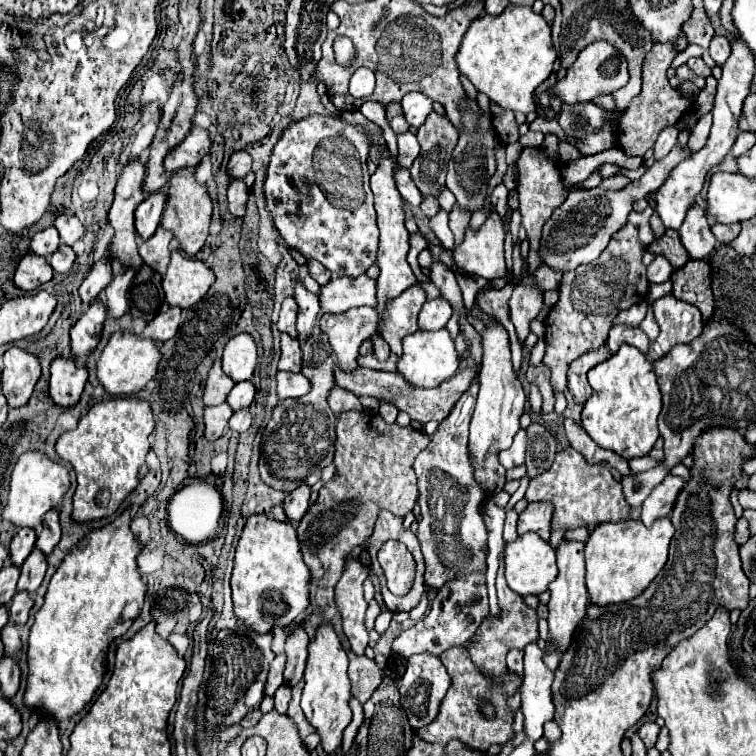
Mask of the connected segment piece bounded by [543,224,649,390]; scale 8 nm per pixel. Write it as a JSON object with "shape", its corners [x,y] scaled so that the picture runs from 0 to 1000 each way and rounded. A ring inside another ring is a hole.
{"shape":[[[827,296],[821,304],[816,304],[813,312],[808,312],[806,325],[784,349],[774,352],[771,360],[745,362],[739,397],[721,421],[724,466],[718,479],[729,487],[731,513],[750,516],[753,481],[771,466],[792,460],[800,452],[808,426],[819,415],[819,410],[829,410],[840,399],[853,397],[858,370],[848,347],[851,333],[853,325],[843,315],[843,302],[837,296]]]}

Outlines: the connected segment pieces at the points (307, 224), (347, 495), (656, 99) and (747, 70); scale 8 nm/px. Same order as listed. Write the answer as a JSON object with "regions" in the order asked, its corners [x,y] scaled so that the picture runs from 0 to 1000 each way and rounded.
{"regions":[[[[406,153],[374,175],[372,185],[361,196],[353,222],[353,275],[364,302],[372,307],[382,328],[396,331],[403,341],[422,344],[446,365],[475,365],[496,349],[501,317],[499,283],[493,275],[493,254],[488,241],[483,254],[491,180],[480,167],[462,164],[454,156],[440,156],[446,153]]],[[[459,545],[446,556],[446,585],[443,585],[443,630],[430,638],[422,648],[422,659],[409,669],[406,680],[393,696],[398,714],[401,741],[411,754],[409,772],[409,807],[377,831],[385,839],[388,831],[398,828],[411,844],[425,823],[438,823],[451,836],[451,812],[440,791],[443,770],[454,754],[456,735],[491,706],[504,675],[515,675],[525,685],[533,685],[546,675],[552,664],[552,630],[546,622],[549,603],[562,595],[567,577],[544,563],[530,566],[528,561],[512,561],[501,548],[491,545]]],[[[864,58],[861,69],[856,71],[856,82],[851,85],[851,119],[845,127],[840,127],[835,132],[835,138],[829,140],[829,146],[819,161],[821,177],[819,177],[816,190],[829,201],[829,206],[851,206],[858,196],[864,196],[874,169],[882,164],[898,161],[898,156],[914,143],[914,132],[903,130],[898,124],[898,119],[888,116],[882,98],[880,98],[882,90],[888,87],[893,71],[896,69],[882,58]]],[[[975,50],[967,58],[967,74],[956,85],[956,101],[951,103],[946,140],[940,146],[943,167],[940,167],[940,177],[938,177],[935,190],[925,201],[919,201],[914,209],[903,212],[898,220],[893,220],[890,228],[885,230],[885,235],[880,238],[880,243],[866,254],[866,265],[869,265],[866,278],[874,286],[874,294],[880,296],[880,302],[890,302],[890,304],[901,302],[911,272],[919,267],[919,259],[930,249],[935,228],[943,220],[948,220],[951,214],[956,214],[956,209],[967,198],[967,193],[972,188],[972,180],[975,180],[975,161],[978,161],[978,153],[980,153],[983,132],[993,122],[991,116],[993,116],[993,108],[996,108],[996,95],[999,95],[999,74],[993,71],[991,61],[985,56],[978,56],[978,50]]]]}

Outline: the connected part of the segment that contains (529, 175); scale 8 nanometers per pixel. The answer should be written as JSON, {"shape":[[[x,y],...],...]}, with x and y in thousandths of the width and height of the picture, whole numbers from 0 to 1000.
{"shape":[[[692,196],[687,212],[684,212],[684,230],[687,230],[687,243],[684,243],[684,254],[687,254],[687,278],[692,286],[692,302],[697,304],[700,320],[702,320],[702,331],[700,331],[700,360],[708,360],[708,354],[713,352],[713,339],[710,339],[710,328],[713,328],[713,315],[716,315],[716,302],[724,294],[724,288],[731,283],[731,278],[745,267],[745,262],[750,259],[750,249],[745,246],[742,238],[742,228],[734,220],[734,214],[729,214],[718,196]]]}

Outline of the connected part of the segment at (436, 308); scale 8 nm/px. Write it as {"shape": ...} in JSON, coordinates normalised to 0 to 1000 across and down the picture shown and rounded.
{"shape":[[[581,392],[575,397],[567,397],[560,402],[554,413],[554,437],[567,437],[567,439],[583,437],[594,426],[597,415],[599,410],[589,394]]]}

